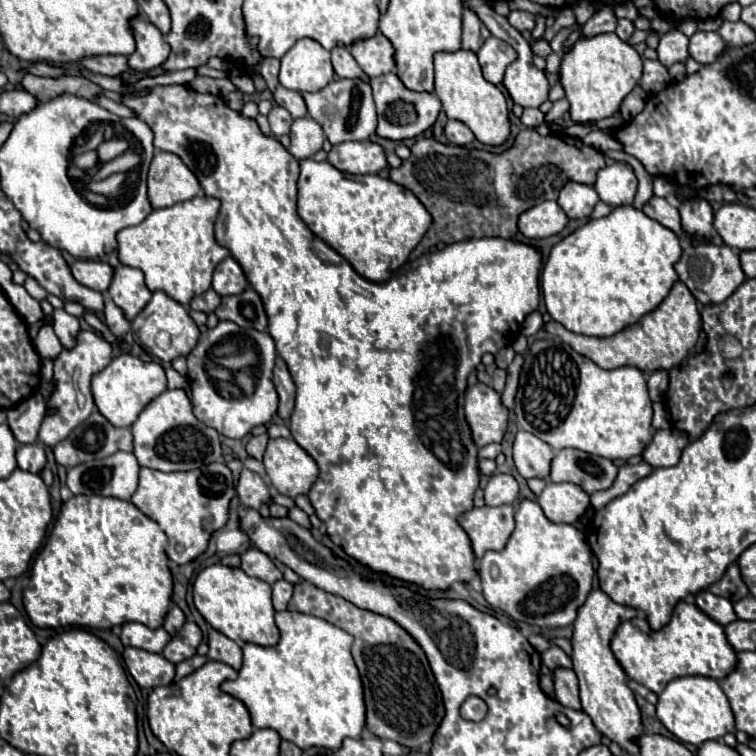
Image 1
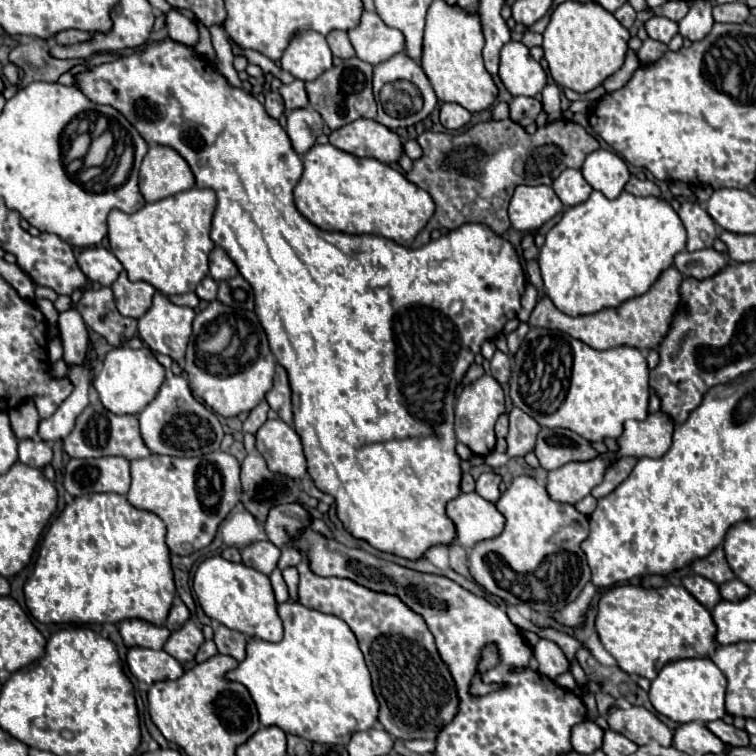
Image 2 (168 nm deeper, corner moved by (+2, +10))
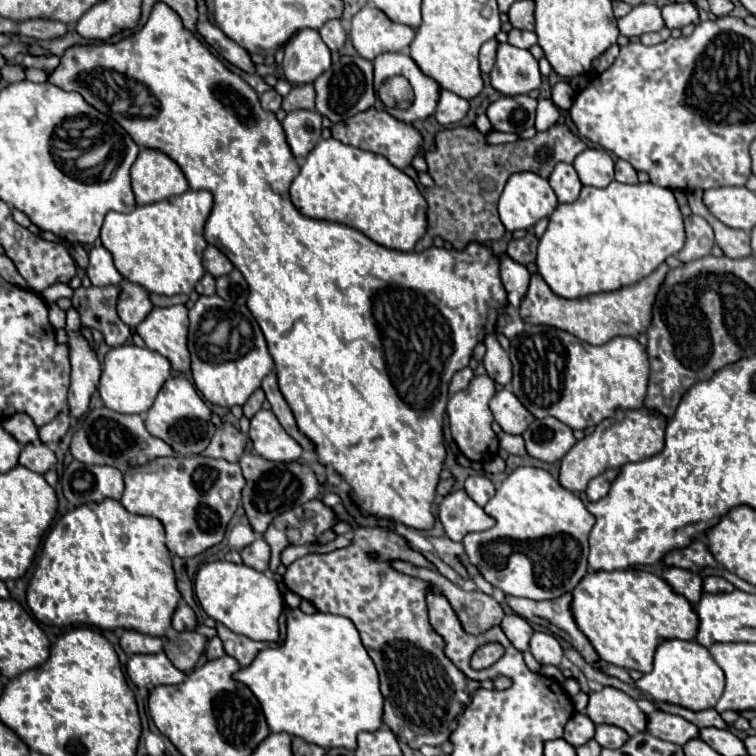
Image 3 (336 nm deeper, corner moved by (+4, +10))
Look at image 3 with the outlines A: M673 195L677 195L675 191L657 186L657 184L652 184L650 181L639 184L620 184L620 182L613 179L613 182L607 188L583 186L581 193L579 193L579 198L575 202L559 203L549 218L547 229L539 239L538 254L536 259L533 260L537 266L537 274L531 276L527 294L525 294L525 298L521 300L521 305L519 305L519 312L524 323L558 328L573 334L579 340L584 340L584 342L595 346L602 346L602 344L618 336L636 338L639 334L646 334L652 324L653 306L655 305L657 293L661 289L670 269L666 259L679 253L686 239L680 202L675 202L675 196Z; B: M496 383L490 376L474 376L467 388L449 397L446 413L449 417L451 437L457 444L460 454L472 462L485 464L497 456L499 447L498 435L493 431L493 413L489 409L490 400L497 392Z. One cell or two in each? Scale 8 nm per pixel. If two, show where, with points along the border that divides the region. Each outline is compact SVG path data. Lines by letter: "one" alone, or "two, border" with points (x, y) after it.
A: two, border (665, 263), (661, 263), (645, 277), (629, 285), (574, 299), (556, 295), (537, 273)
B: one

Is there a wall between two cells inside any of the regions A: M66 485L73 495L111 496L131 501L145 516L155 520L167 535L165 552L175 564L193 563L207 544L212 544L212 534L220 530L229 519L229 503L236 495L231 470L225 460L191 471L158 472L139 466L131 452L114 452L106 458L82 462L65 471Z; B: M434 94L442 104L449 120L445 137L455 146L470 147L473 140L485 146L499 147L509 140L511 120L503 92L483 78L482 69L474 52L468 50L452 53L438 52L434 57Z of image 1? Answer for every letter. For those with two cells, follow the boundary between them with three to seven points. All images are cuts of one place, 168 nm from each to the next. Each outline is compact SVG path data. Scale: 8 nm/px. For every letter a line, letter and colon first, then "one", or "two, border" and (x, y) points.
A: two, border (141, 467), (138, 473), (136, 489), (132, 493), (130, 500)
B: two, border (449, 119), (454, 118), (462, 121), (476, 139)

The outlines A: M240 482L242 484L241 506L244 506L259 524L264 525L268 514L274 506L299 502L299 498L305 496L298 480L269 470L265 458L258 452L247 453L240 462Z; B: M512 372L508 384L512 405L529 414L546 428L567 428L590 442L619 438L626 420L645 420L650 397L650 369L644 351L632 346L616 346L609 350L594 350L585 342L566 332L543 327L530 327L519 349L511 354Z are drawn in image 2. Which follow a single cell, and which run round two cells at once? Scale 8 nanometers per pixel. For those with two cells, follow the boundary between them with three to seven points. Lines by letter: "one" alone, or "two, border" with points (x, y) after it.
A: one
B: one

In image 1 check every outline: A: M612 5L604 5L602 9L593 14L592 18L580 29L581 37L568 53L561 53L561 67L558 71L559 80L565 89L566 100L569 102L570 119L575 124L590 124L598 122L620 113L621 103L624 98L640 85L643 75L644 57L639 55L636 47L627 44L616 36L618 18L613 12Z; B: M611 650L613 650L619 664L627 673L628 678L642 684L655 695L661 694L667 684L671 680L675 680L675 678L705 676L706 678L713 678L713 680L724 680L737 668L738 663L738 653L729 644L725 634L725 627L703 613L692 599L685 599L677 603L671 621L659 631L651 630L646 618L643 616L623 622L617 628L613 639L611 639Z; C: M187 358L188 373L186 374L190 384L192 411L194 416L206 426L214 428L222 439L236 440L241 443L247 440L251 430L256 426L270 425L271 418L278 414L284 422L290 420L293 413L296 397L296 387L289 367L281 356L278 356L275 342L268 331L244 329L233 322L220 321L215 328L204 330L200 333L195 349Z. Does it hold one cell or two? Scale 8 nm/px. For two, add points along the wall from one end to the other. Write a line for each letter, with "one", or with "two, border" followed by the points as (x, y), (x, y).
A: two, border (613, 33), (600, 33), (588, 38), (581, 37)
B: one
C: two, border (277, 355), (271, 370), (272, 383), (278, 395), (277, 413)

